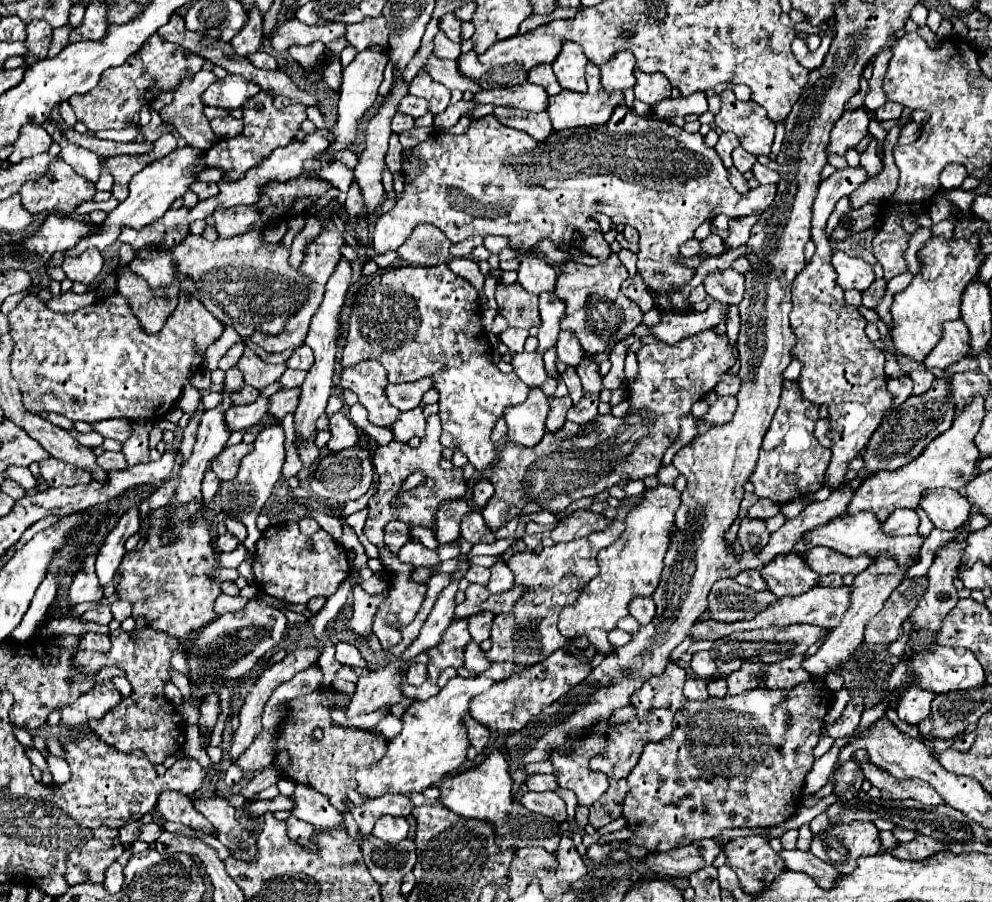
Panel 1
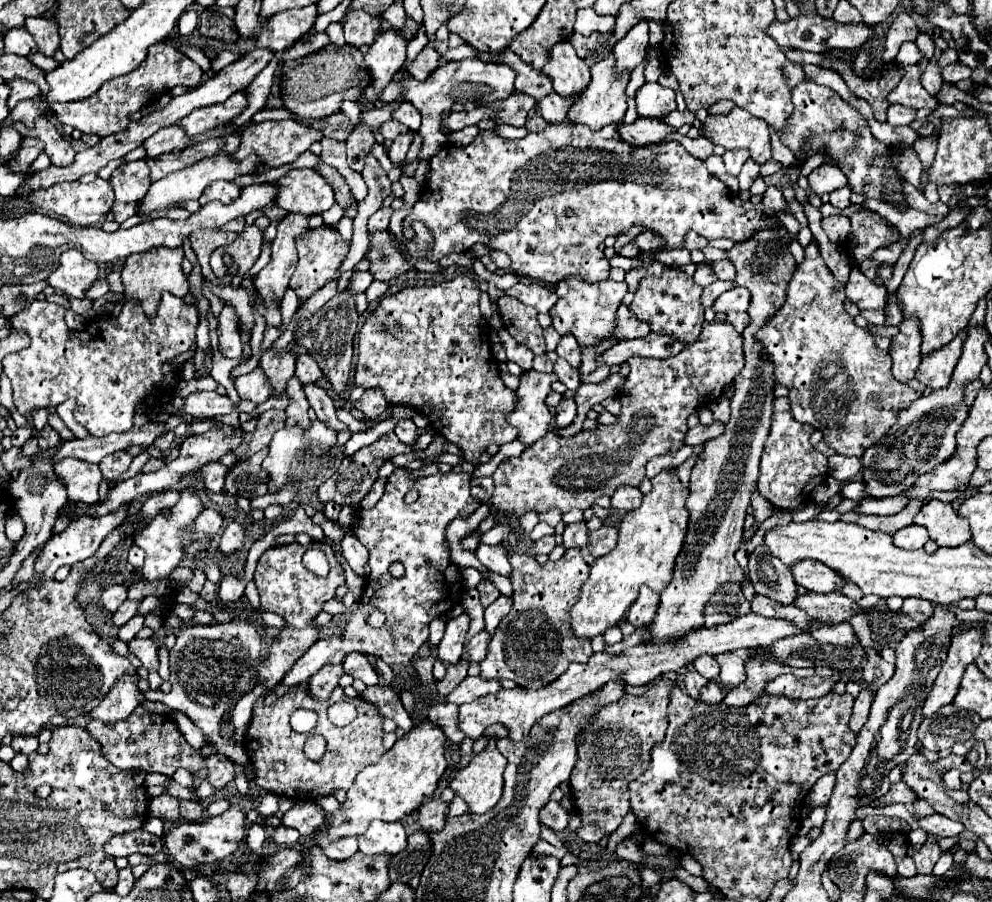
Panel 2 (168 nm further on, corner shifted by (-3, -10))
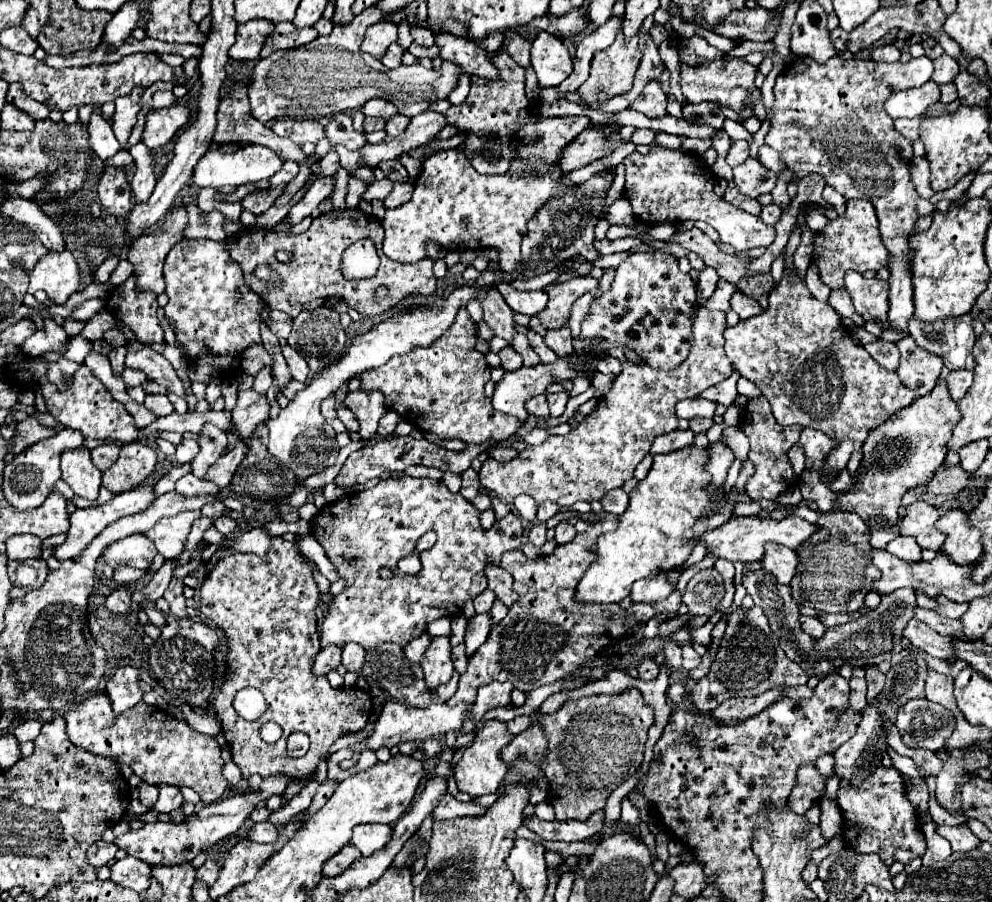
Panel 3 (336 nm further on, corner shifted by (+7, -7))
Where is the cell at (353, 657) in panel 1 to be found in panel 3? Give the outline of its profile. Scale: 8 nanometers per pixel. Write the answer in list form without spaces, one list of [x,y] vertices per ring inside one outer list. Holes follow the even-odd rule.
[[[347,643],[343,647],[343,665],[347,671],[359,671],[365,663],[365,649],[359,647],[357,643]]]

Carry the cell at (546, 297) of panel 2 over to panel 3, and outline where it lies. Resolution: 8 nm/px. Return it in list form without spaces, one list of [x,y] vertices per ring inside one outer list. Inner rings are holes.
[[[499,283],[497,291],[503,295],[503,299],[507,301],[507,305],[515,313],[525,313],[529,317],[537,315],[547,305],[547,293],[545,291],[517,291],[509,283]]]

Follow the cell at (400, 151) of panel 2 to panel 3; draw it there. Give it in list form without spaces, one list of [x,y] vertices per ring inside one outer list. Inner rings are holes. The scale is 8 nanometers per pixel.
[[[397,113],[395,117],[391,117],[391,119],[387,121],[385,131],[387,131],[387,135],[389,135],[389,137],[397,137],[397,135],[401,135],[401,133],[405,131],[407,123],[409,123],[409,119],[407,119],[405,115],[399,115],[399,113]]]

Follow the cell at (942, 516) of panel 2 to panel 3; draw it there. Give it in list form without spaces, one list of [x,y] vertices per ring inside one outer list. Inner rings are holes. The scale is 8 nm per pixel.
[[[923,501],[911,503],[905,509],[905,515],[901,517],[899,533],[915,537],[917,543],[921,545],[921,549],[939,551],[943,541],[945,541],[945,537],[943,537],[943,533],[939,533],[935,529],[937,519],[939,519],[939,513],[937,513],[935,507],[923,503]]]

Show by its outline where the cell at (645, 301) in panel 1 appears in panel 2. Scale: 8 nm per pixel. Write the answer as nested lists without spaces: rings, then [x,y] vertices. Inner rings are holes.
[[[621,304],[617,310],[617,340],[629,340],[629,338],[641,338],[649,334],[647,322],[637,322],[633,314],[629,314],[629,306]]]

